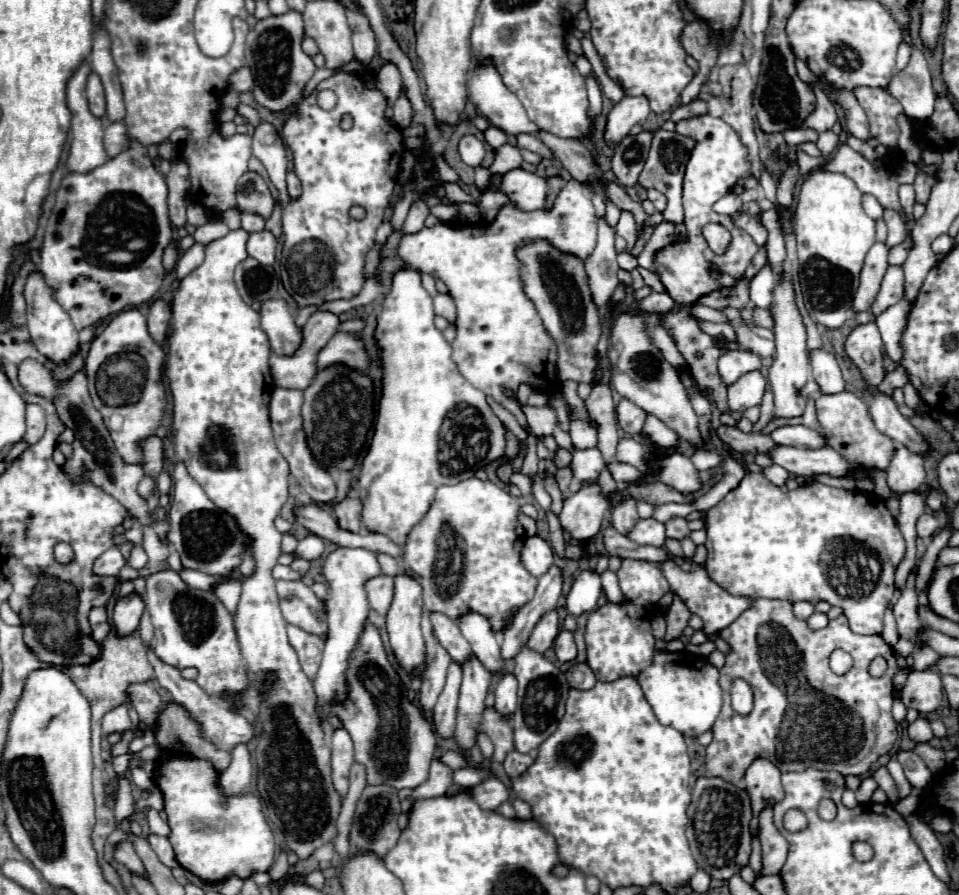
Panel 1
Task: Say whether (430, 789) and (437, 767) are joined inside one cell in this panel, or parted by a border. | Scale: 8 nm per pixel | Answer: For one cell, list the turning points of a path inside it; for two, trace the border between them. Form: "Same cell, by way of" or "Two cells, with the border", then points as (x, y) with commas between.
Same cell, by way of (433, 776)

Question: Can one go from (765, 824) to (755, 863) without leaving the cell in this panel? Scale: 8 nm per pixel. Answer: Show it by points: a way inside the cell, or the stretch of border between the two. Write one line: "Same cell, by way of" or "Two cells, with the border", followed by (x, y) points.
Two cells, with the border (756, 873), (758, 873), (762, 869), (762, 851), (759, 841), (759, 835), (757, 833)

